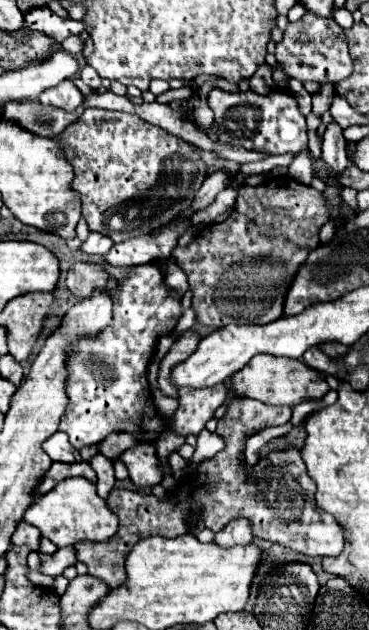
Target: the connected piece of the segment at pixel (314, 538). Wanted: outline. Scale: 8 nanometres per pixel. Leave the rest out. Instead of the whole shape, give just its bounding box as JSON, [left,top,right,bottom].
[76,398,344,588]

